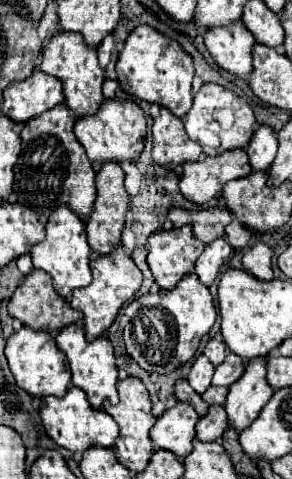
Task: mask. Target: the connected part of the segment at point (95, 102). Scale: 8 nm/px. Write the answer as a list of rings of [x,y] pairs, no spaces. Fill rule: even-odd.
[[[59,32],[49,40],[49,44],[43,48],[41,70],[45,74],[57,76],[63,82],[65,104],[73,110],[77,118],[93,114],[103,102],[101,84],[105,80],[105,70],[97,62],[97,50],[87,48],[87,44],[83,44],[83,36],[79,36],[77,32]]]

